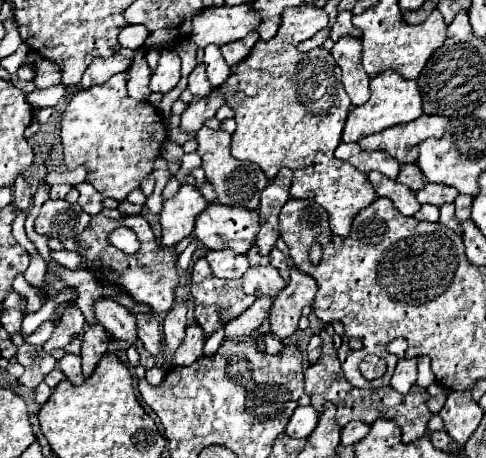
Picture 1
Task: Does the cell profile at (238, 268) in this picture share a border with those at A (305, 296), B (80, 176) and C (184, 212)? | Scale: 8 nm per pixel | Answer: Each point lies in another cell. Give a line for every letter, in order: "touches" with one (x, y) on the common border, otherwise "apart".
A: apart
B: apart
C: apart

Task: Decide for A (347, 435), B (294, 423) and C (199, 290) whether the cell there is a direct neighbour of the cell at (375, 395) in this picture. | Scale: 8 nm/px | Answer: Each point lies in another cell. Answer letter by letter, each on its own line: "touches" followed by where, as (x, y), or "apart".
A: touches (356, 420)
B: touches (314, 408)
C: apart

